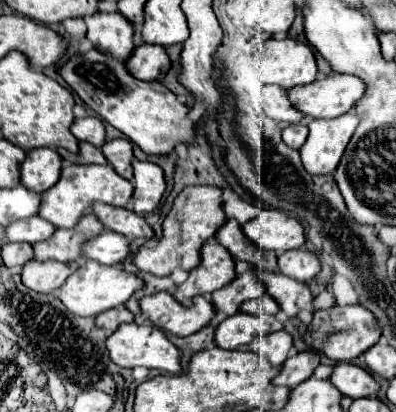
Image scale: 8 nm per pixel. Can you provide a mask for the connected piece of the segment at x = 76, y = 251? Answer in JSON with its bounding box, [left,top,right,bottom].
[33,213,105,261]

